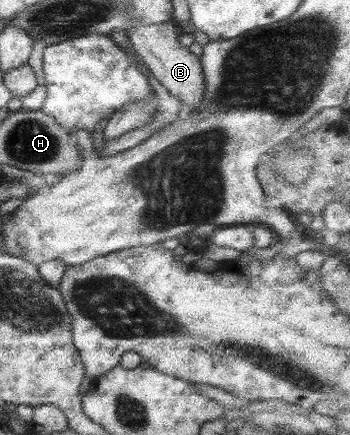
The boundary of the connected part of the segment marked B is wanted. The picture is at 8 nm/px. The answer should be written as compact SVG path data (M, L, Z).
M168 21L161 25L131 24L126 31L134 52L140 56L144 66L150 70L157 82L182 105L193 109L199 106L205 91L201 60L190 52L189 47L180 44L180 28L174 22Z

